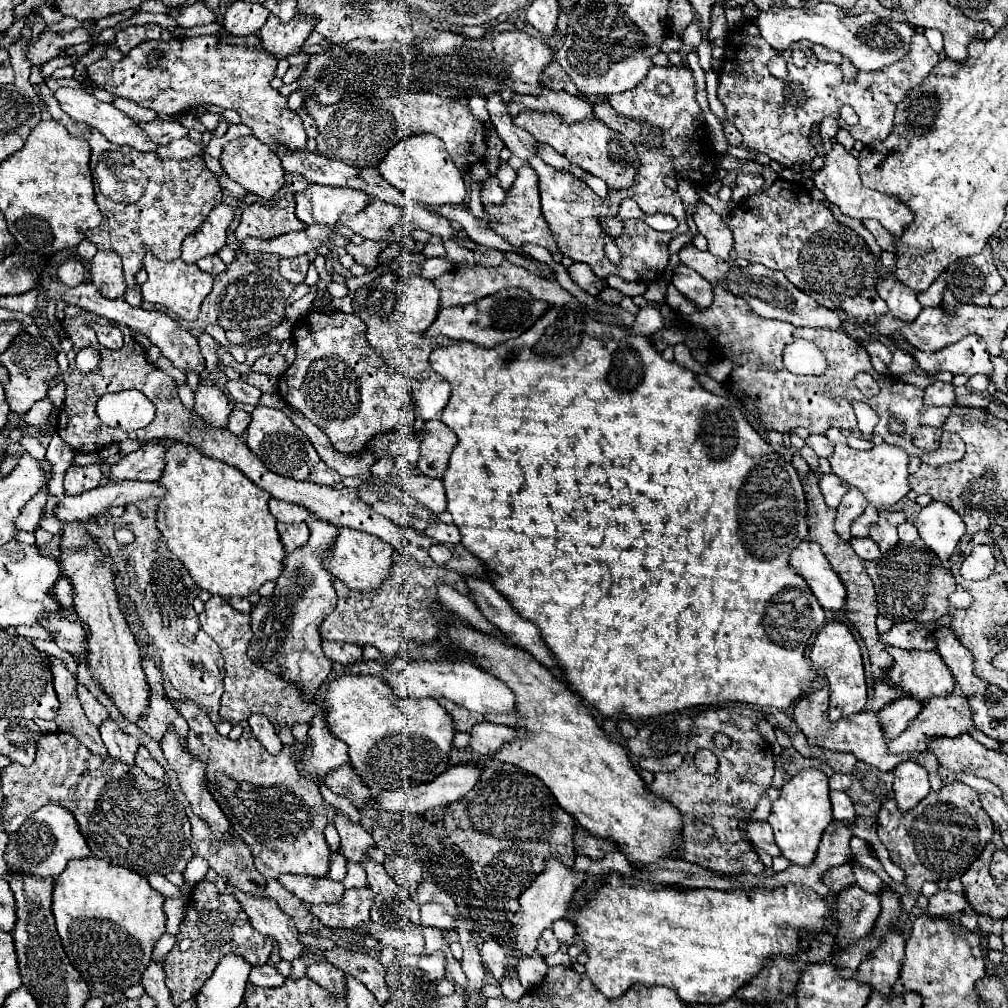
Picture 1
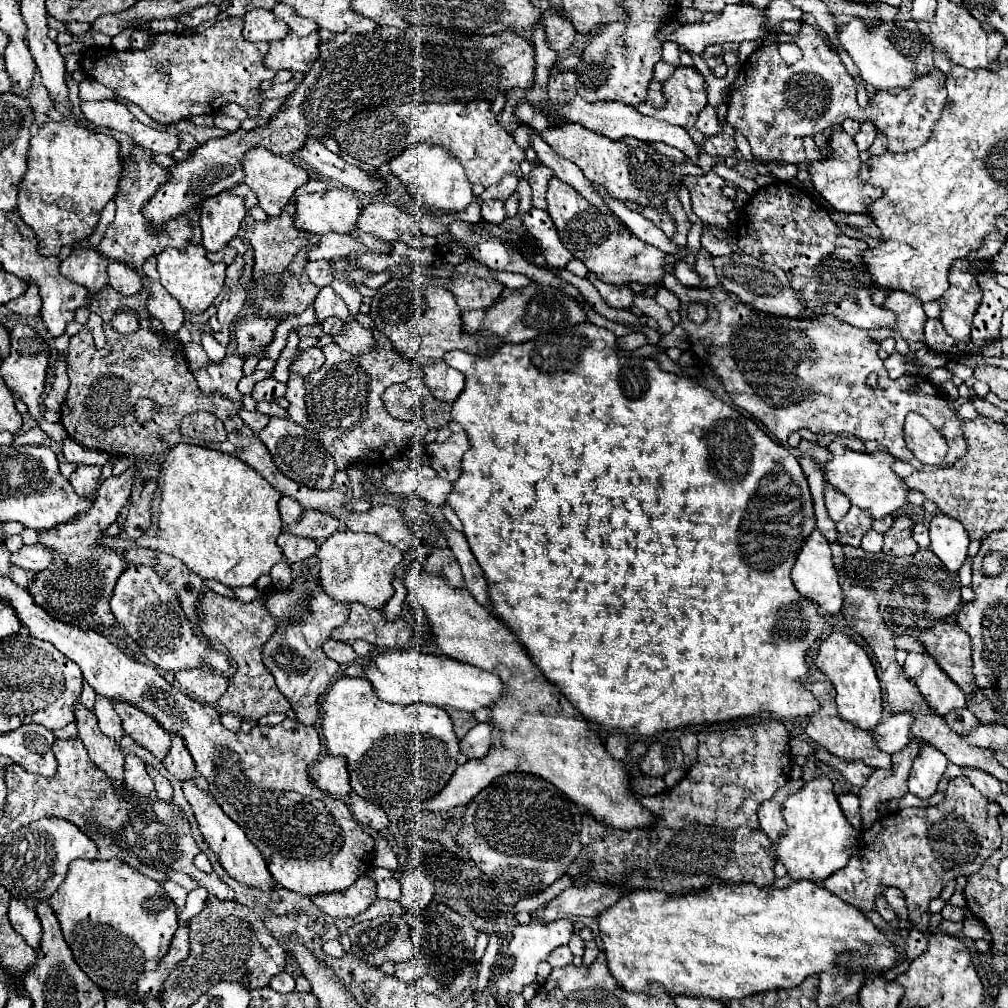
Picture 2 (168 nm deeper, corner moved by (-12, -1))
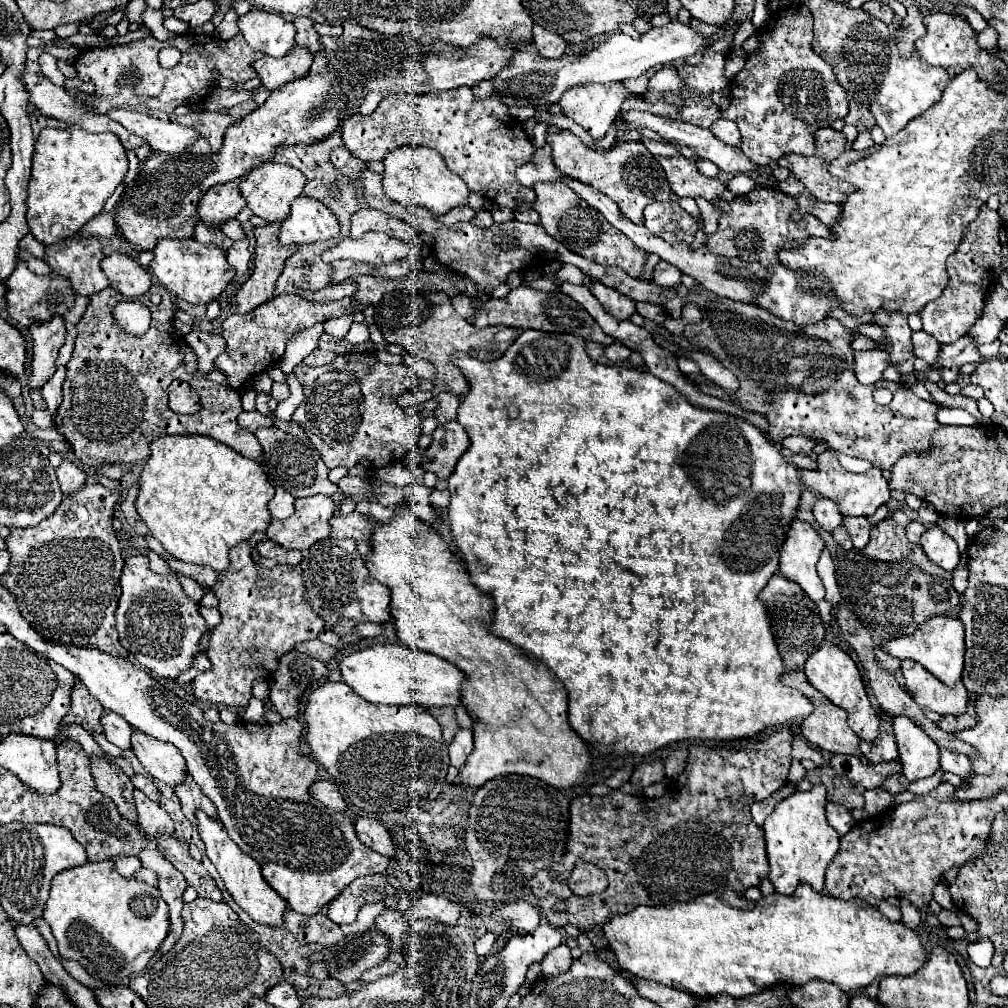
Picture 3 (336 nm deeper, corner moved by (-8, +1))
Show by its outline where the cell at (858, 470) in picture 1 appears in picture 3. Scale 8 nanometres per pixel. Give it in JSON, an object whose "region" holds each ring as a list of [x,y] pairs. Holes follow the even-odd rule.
{"region":[[[825,450],[823,454],[819,454],[817,470],[801,470],[799,476],[801,476],[801,482],[807,486],[807,490],[815,492],[821,498],[833,500],[843,516],[865,516],[867,518],[879,506],[887,504],[887,500],[891,498],[889,496],[889,484],[883,478],[879,468],[871,468],[865,474],[851,474],[851,472],[843,470],[843,466],[839,464],[833,450]]]}

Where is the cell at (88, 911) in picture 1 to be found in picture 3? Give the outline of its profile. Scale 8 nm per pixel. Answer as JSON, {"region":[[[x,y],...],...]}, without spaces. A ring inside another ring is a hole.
{"region":[[[111,860],[59,872],[43,910],[45,922],[57,940],[59,954],[79,962],[93,978],[121,984],[139,974],[169,932],[169,912],[155,886],[117,874]]]}

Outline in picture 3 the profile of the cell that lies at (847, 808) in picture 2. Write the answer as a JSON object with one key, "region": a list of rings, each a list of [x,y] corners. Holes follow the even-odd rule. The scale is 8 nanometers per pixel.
{"region":[[[827,804],[827,820],[829,824],[843,836],[845,832],[851,830],[851,826],[855,824],[853,816],[849,810],[841,808],[841,804]]]}

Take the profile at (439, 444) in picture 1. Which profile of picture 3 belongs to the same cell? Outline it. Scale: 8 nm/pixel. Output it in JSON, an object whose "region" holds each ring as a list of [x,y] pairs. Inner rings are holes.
{"region":[[[459,422],[439,424],[433,432],[433,442],[427,448],[422,467],[427,472],[433,472],[439,480],[449,478],[455,470],[457,460],[469,448],[469,444],[469,436]]]}

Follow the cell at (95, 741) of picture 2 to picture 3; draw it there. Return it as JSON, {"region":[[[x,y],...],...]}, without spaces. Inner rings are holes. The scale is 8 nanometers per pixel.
{"region":[[[91,758],[91,770],[95,786],[101,794],[109,796],[117,804],[117,812],[129,820],[131,824],[137,824],[137,810],[133,804],[133,784],[131,780],[117,768],[111,766],[103,758]]]}

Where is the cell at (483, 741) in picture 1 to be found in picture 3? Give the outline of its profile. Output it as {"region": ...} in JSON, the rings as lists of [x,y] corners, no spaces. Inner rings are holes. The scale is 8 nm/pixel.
{"region":[[[459,730],[453,738],[453,742],[449,744],[449,758],[451,758],[451,766],[455,766],[457,770],[463,768],[467,756],[473,750],[473,732],[471,730]]]}

